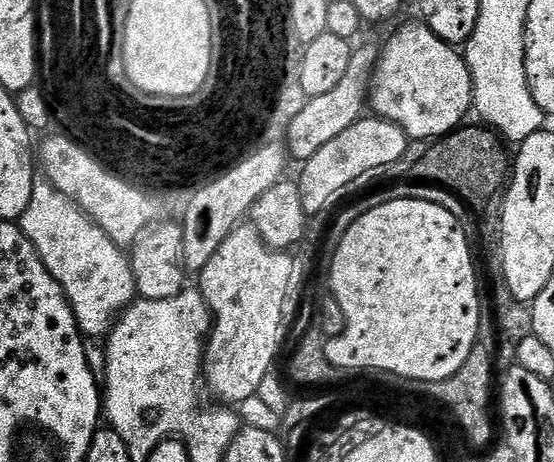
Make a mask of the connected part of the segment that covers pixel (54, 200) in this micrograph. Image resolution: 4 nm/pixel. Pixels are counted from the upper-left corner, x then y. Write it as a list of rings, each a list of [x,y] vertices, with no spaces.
[[[37,178],[30,193],[30,205],[26,205],[18,220],[20,232],[27,237],[30,245],[38,253],[42,265],[58,281],[64,290],[64,296],[72,306],[76,323],[80,326],[80,334],[97,340],[103,340],[118,321],[118,316],[132,306],[137,298],[134,273],[129,263],[129,256],[104,232],[73,199],[66,197],[50,180]]]

